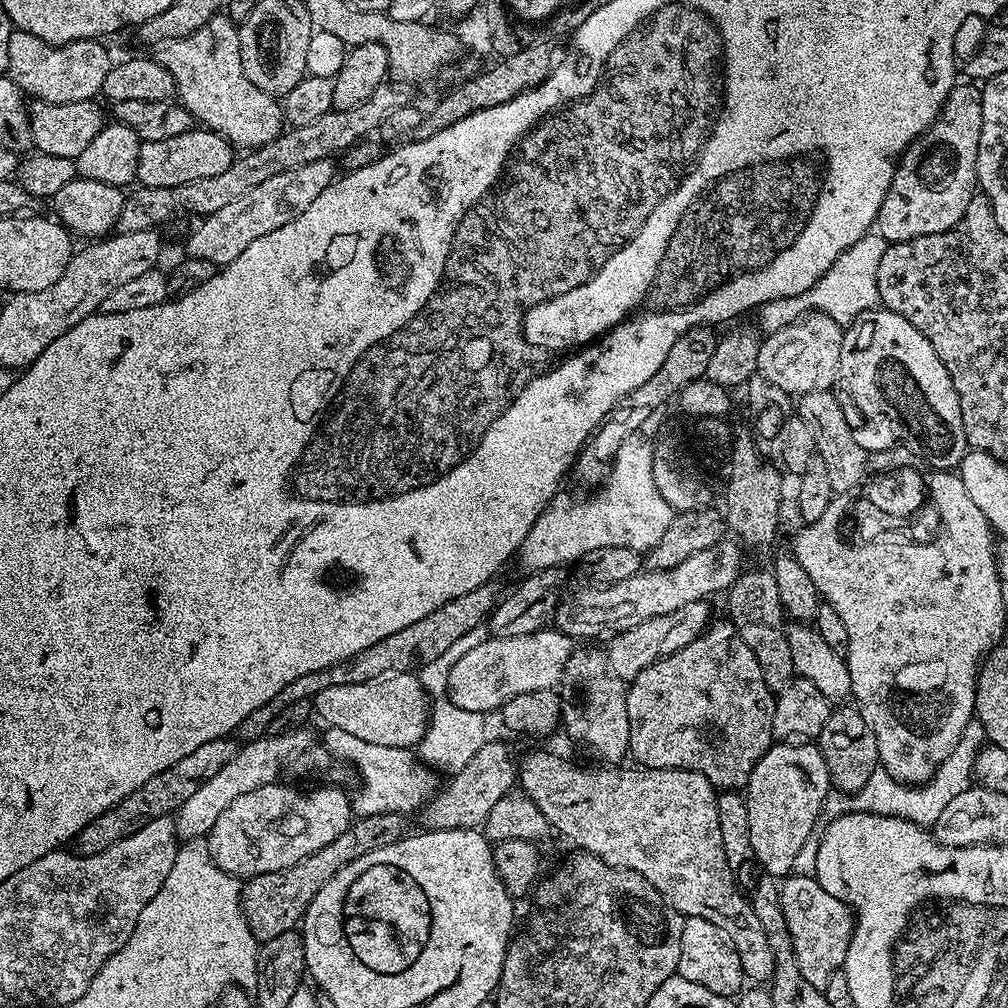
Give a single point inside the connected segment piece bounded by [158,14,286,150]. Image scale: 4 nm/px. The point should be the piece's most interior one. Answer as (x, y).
(206, 66)

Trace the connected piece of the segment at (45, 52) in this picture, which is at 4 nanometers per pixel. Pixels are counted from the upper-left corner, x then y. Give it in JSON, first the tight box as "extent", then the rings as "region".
{"extent":[6,30,114,104],"region":[[[14,30],[10,34],[10,66],[6,75],[32,100],[51,104],[96,100],[114,63],[100,44],[103,43],[99,39],[51,44],[29,32]]]}

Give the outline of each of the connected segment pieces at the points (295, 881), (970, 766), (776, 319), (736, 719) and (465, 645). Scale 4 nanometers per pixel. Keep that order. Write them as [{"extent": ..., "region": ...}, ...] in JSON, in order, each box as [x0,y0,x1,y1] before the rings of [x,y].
[{"extent":[240,812,406,941],"region":[[[398,812],[361,816],[353,819],[351,828],[334,838],[330,846],[322,846],[320,852],[305,855],[302,862],[286,870],[247,877],[240,890],[240,910],[256,941],[278,938],[278,934],[293,931],[303,921],[314,894],[318,894],[318,890],[322,890],[322,886],[326,886],[326,882],[330,882],[330,878],[334,878],[342,866],[362,858],[362,854],[372,852],[375,848],[390,846],[395,840],[401,839],[406,832],[404,821],[405,817]]]},{"extent":[820,718,985,826],"region":[[[973,718],[966,726],[958,746],[954,746],[954,754],[950,754],[950,758],[946,758],[946,762],[942,762],[942,766],[938,766],[938,770],[927,784],[923,786],[902,784],[886,769],[877,766],[874,774],[870,774],[866,786],[862,786],[862,790],[854,793],[829,791],[820,811],[820,819],[825,825],[830,825],[838,817],[844,816],[848,812],[869,812],[879,816],[902,818],[921,826],[935,825],[938,814],[942,814],[942,810],[946,810],[947,804],[956,795],[962,794],[962,790],[973,787],[976,755],[980,753],[981,748],[985,747],[985,744],[984,728],[980,725],[979,720]]]},{"extent":[759,234,888,333],"region":[[[869,234],[860,239],[857,244],[850,246],[832,264],[832,269],[816,281],[815,288],[806,290],[800,296],[787,296],[771,300],[759,305],[761,333],[777,332],[782,326],[799,320],[810,312],[825,312],[834,322],[847,326],[859,318],[864,312],[873,311],[880,304],[878,294],[878,262],[882,254],[886,254],[888,241],[879,234]]]},{"extent":[626,618,776,790],"region":[[[721,618],[720,621],[709,623],[704,633],[698,638],[694,638],[694,642],[690,642],[686,646],[682,646],[682,650],[678,650],[674,654],[670,654],[666,658],[662,658],[658,662],[654,662],[650,666],[643,668],[641,672],[635,676],[626,688],[626,714],[630,722],[630,742],[628,750],[637,765],[646,768],[681,768],[682,770],[690,770],[702,774],[710,781],[713,788],[717,790],[740,790],[747,785],[750,774],[754,770],[754,766],[762,758],[762,754],[766,754],[766,750],[772,747],[774,737],[772,735],[772,715],[774,714],[774,706],[776,701],[774,694],[766,686],[766,678],[762,678],[762,666],[758,666],[758,658],[754,658],[754,653],[750,650],[750,646],[746,646],[746,642],[742,642],[742,638],[738,634],[738,630],[727,619]]]},{"extent":[416,626,488,774],"region":[[[479,626],[462,634],[444,653],[424,664],[416,674],[419,684],[432,699],[428,728],[424,731],[424,737],[420,739],[418,756],[424,764],[440,774],[443,772],[454,774],[458,770],[462,770],[462,766],[466,766],[466,762],[470,762],[470,758],[474,758],[474,754],[478,754],[478,750],[482,750],[482,746],[486,742],[486,736],[484,736],[485,717],[479,712],[462,710],[458,706],[454,706],[447,696],[450,670],[467,651],[474,650],[475,646],[481,645],[488,638],[487,633],[483,630],[484,628]]]}]

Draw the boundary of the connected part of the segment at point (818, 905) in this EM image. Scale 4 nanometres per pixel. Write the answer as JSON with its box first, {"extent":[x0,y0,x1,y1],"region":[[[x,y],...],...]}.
{"extent":[780,874,854,989],"region":[[[792,874],[780,884],[782,914],[792,939],[798,970],[812,986],[824,989],[831,976],[843,969],[848,948],[852,944],[854,913],[834,894],[826,894],[812,874]]]}

